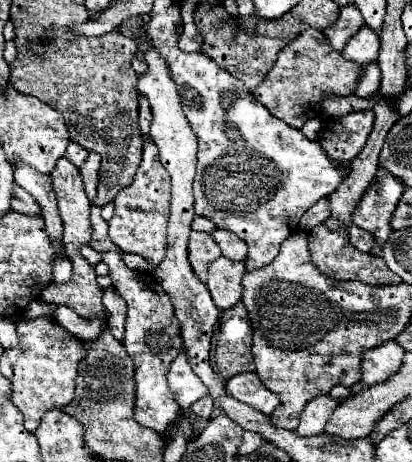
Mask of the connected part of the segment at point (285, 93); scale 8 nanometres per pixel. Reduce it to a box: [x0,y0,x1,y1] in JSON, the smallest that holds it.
[253,29,365,129]

